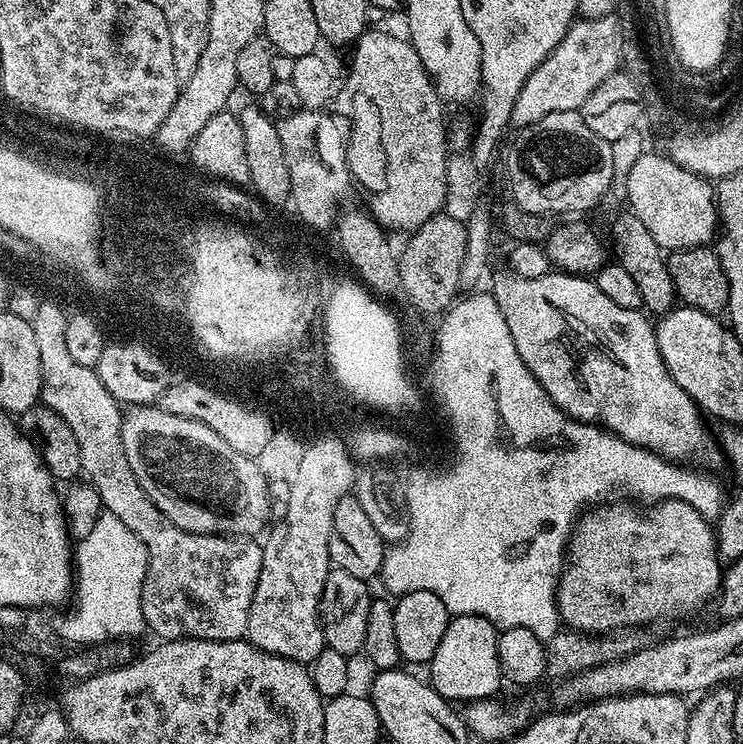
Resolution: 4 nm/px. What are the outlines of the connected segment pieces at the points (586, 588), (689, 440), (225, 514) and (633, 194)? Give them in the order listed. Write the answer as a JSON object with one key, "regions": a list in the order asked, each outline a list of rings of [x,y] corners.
{"regions":[[[[657,500],[647,506],[636,502],[612,503],[604,502],[585,511],[572,525],[566,563],[556,584],[560,619],[571,631],[603,634],[621,628],[652,626],[655,620],[692,616],[719,593],[722,557],[716,551],[716,533],[709,517],[698,514],[694,506],[681,500]]],[[[505,270],[493,278],[490,292],[496,297],[498,306],[502,310],[502,318],[506,318],[506,326],[510,326],[510,338],[514,338],[514,346],[518,346],[518,354],[522,354],[522,362],[526,362],[526,366],[534,374],[534,378],[538,378],[538,382],[546,390],[548,397],[567,416],[572,416],[587,424],[599,424],[600,427],[608,429],[618,438],[639,448],[645,448],[647,452],[658,454],[669,462],[696,462],[692,460],[704,460],[715,450],[717,452],[717,445],[715,448],[711,438],[708,437],[708,428],[704,425],[705,417],[702,415],[702,409],[690,398],[690,394],[686,394],[686,390],[682,390],[682,386],[678,386],[678,382],[674,382],[674,378],[670,378],[670,374],[662,362],[662,356],[658,354],[653,321],[651,319],[648,321],[649,317],[643,311],[618,306],[598,288],[595,279],[585,278],[580,274],[569,274],[563,270],[549,270],[542,278],[522,278],[516,272]]],[[[137,404],[129,407],[122,416],[122,450],[126,450],[126,462],[130,462],[130,470],[134,470],[134,478],[138,478],[144,493],[162,514],[166,514],[166,518],[170,518],[170,522],[174,522],[174,526],[211,536],[252,538],[257,535],[255,532],[265,531],[270,520],[269,477],[258,468],[253,457],[238,454],[238,450],[218,438],[210,426],[194,418],[170,414],[156,404]]],[[[645,151],[626,178],[627,207],[650,230],[650,238],[665,250],[702,248],[713,243],[718,232],[718,209],[713,185],[703,176],[678,166],[667,155]]]]}

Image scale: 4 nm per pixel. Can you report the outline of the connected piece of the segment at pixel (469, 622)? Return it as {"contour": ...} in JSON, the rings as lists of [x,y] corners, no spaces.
{"contour":[[[452,616],[446,626],[446,634],[442,634],[442,642],[438,642],[438,650],[434,650],[434,658],[430,665],[430,683],[432,689],[449,702],[471,702],[473,700],[487,700],[495,697],[502,685],[500,667],[498,666],[498,635],[497,625],[484,616]]]}

